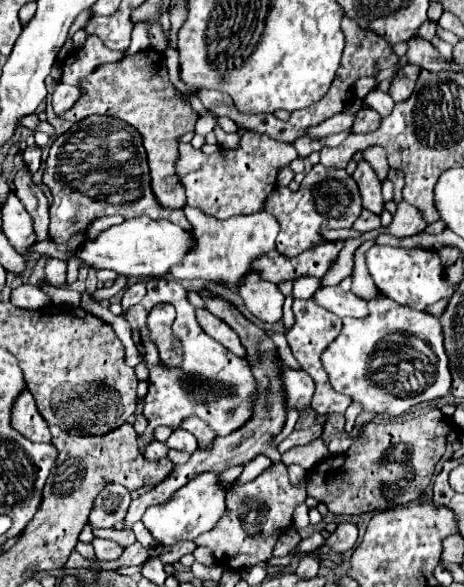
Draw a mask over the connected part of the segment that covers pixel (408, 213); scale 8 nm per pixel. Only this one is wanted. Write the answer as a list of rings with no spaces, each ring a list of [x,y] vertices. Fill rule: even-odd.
[[[401,202],[397,208],[397,214],[393,216],[393,222],[387,228],[383,228],[383,232],[397,238],[405,238],[405,236],[419,234],[425,226],[427,224],[421,220],[421,214],[417,212],[417,208]]]

